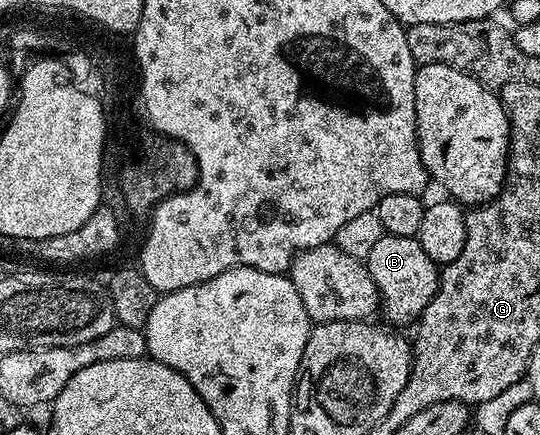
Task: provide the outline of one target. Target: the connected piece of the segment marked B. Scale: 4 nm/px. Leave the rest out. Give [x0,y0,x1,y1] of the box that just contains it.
[367,236,439,325]

